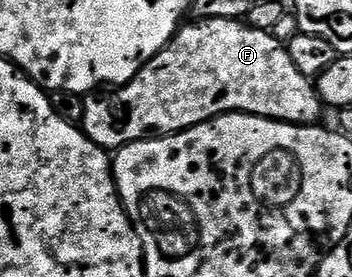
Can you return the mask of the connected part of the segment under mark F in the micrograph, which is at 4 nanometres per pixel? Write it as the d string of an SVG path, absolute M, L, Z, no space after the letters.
M202 18L193 20L188 24L182 25L176 36L169 41L168 46L164 50L160 50L153 59L146 64L143 69L138 72L131 81L110 89L108 92L97 92L84 95L85 107L83 108L83 120L81 121L81 129L85 131L85 135L90 138L96 146L102 146L106 152L116 152L122 146L131 144L132 142L142 142L145 138L154 136L164 136L166 134L177 134L181 130L189 130L193 126L198 126L204 122L211 122L214 118L218 118L220 114L254 114L260 118L273 118L277 122L296 122L298 124L313 124L318 121L317 118L323 111L323 103L317 94L317 87L307 76L303 76L303 72L299 72L299 68L295 68L289 55L289 48L286 43L278 40L272 32L268 30L256 30L250 26L248 21L238 20L236 18Z

